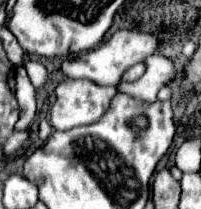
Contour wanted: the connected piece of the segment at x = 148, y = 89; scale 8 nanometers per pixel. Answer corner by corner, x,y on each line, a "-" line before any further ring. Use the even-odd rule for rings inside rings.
162,54
148,58
148,68
144,72
142,78
134,80
134,82
120,82
116,86
118,92
124,92
132,98
144,100
144,102
156,102
158,90
162,86
168,86
176,80
176,68
172,66
172,62
168,58
164,58

